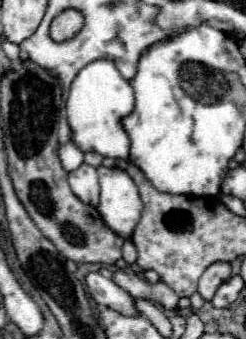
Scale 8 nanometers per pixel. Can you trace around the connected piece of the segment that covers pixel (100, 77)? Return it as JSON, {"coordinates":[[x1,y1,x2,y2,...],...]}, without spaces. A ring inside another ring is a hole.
{"coordinates":[[92,61,80,69,70,85,66,99,68,125,72,129,72,141,80,151,94,151,102,157,118,157,128,151,128,135,120,125,104,125,104,115,130,115,134,109,134,91,130,81,126,81,120,71,110,61],[112,127,112,129,110,129],[104,139,112,143,112,153,104,151]]}

